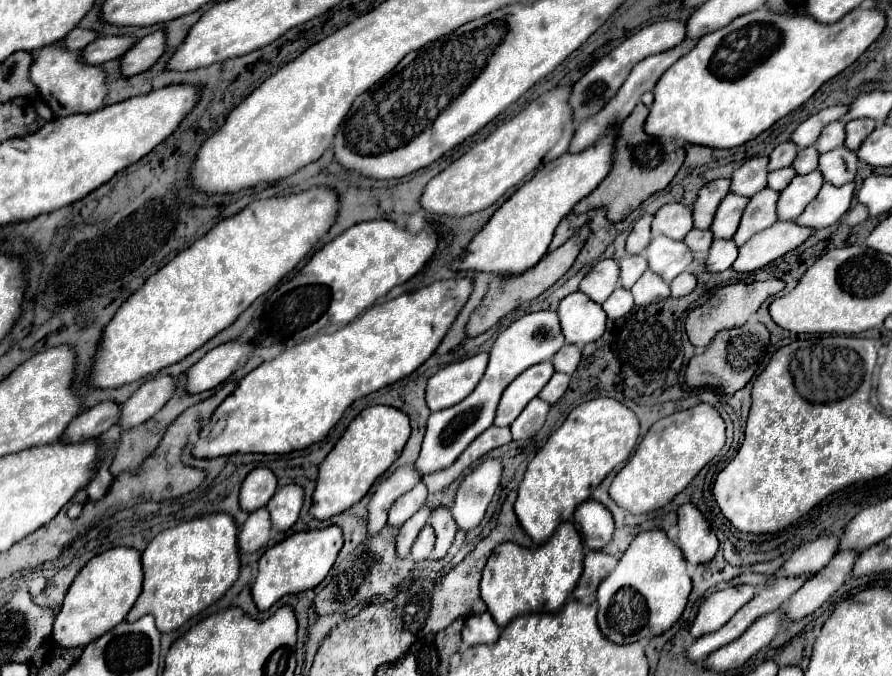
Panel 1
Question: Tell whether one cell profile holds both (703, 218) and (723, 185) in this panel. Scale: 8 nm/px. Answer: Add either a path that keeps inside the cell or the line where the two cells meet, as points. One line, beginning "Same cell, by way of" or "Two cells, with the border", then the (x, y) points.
Same cell, by way of (711, 201)

